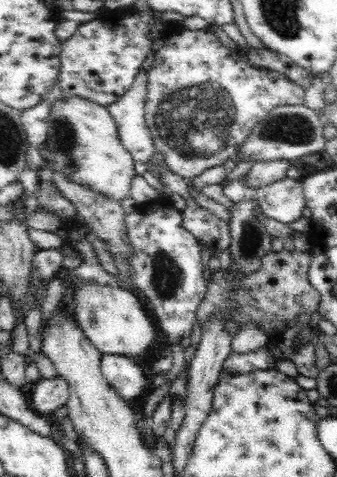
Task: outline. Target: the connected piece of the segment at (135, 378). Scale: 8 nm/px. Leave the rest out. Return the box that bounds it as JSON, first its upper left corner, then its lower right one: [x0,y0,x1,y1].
[101,354,152,403]

